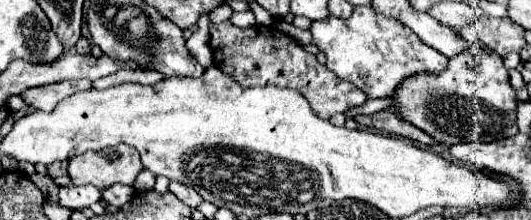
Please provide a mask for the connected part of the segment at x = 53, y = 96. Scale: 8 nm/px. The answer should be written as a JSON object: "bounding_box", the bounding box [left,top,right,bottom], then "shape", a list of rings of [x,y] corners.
{"bounding_box":[20,80,92,112],"shape":[[[66,80],[62,84],[50,84],[50,86],[30,88],[30,90],[26,90],[20,96],[22,96],[24,104],[28,104],[28,106],[32,106],[36,110],[52,112],[60,100],[68,98],[70,94],[88,90],[88,88],[92,88],[92,84],[88,80]]]}

